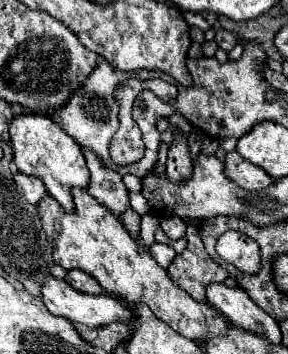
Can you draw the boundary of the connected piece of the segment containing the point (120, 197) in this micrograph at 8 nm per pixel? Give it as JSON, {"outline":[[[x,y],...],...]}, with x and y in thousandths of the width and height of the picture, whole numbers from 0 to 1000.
{"outline":[[[281,415],[281,421],[302,449],[302,472],[316,483],[302,545],[316,556],[330,556],[344,573],[358,573],[365,585],[378,585],[378,596],[413,607],[420,596],[434,596],[448,585],[448,556],[441,556],[441,534],[420,511],[420,489],[358,466],[351,444],[337,444],[302,415]]]}

